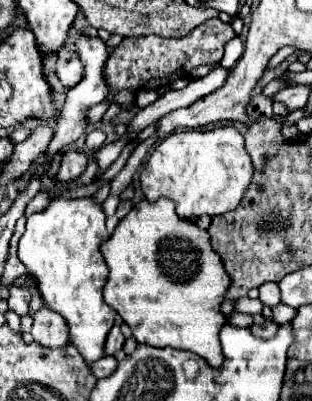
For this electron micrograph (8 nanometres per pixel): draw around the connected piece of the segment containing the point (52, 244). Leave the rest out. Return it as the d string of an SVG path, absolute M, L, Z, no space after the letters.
M53 198L45 210L27 218L27 230L19 240L19 260L35 276L45 306L67 320L71 344L87 364L105 356L105 338L117 316L103 300L103 286L109 272L99 246L107 238L105 212L93 198Z

